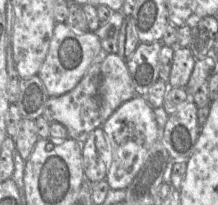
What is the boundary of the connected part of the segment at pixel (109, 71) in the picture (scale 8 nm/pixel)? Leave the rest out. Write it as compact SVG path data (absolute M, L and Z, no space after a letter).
M117 53L106 54L101 62L99 93L102 122L121 104L137 95L126 61Z

